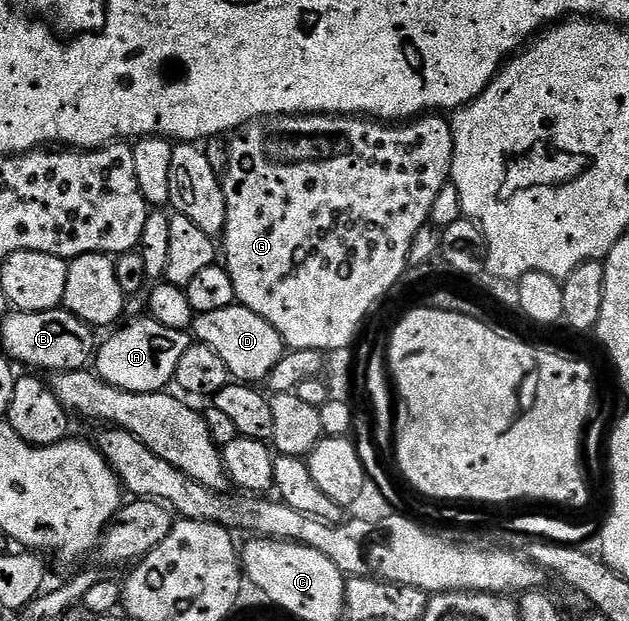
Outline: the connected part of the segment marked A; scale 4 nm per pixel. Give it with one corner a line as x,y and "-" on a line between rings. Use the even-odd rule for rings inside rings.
151,318
136,320
97,347
94,371
110,386
127,392
163,392
175,381
178,362
193,342
185,330
162,326

